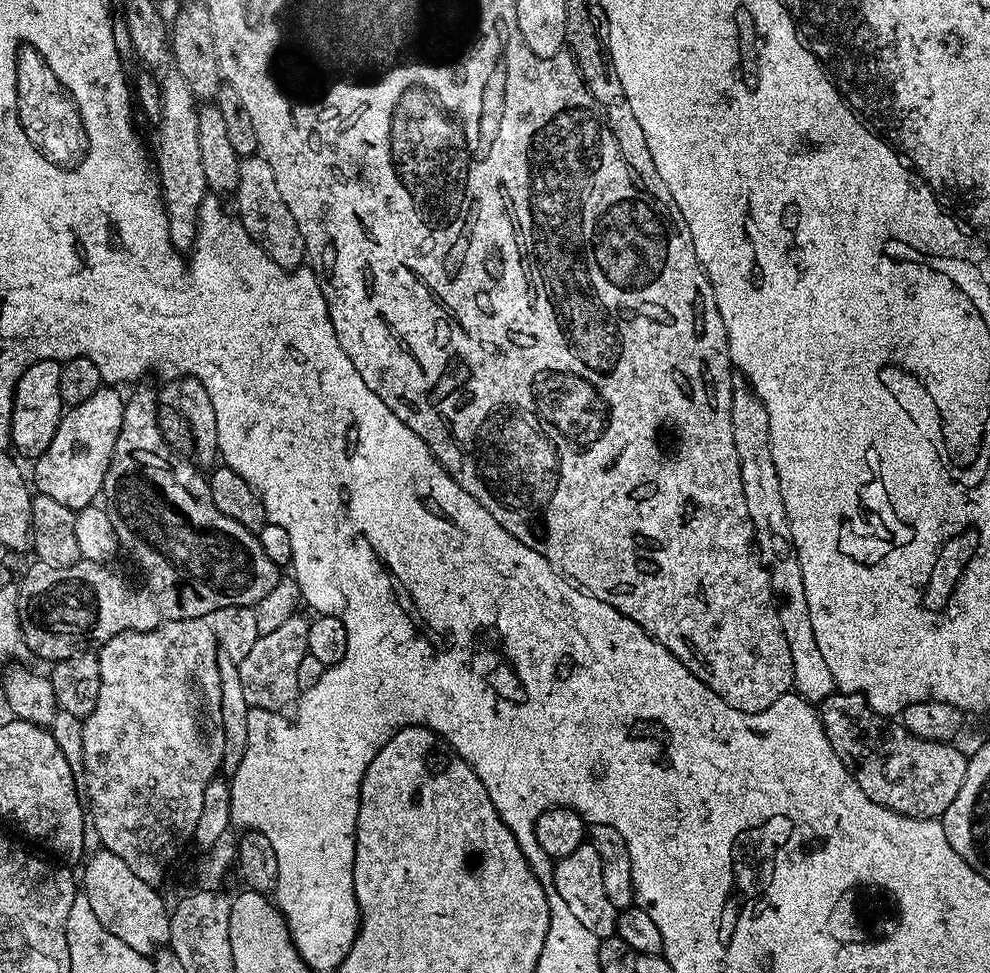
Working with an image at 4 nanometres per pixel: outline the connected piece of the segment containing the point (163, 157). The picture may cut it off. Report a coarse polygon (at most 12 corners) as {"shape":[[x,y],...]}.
{"shape":[[182,74],[159,77],[154,171],[178,250],[210,192],[200,110]]}

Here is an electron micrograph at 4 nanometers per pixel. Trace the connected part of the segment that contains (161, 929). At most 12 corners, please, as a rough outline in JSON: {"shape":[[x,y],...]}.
{"shape":[[107,850],[82,894],[114,938],[152,954],[170,934],[157,889]]}

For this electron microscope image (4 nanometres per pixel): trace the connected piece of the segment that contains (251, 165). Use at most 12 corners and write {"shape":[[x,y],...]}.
{"shape":[[241,159],[240,224],[286,270],[305,263],[298,222],[270,162]]}

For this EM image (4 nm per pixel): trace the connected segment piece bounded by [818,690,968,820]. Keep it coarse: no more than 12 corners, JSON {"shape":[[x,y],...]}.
{"shape":[[858,692],[818,711],[866,798],[943,817],[966,782],[955,743],[918,738]]}

